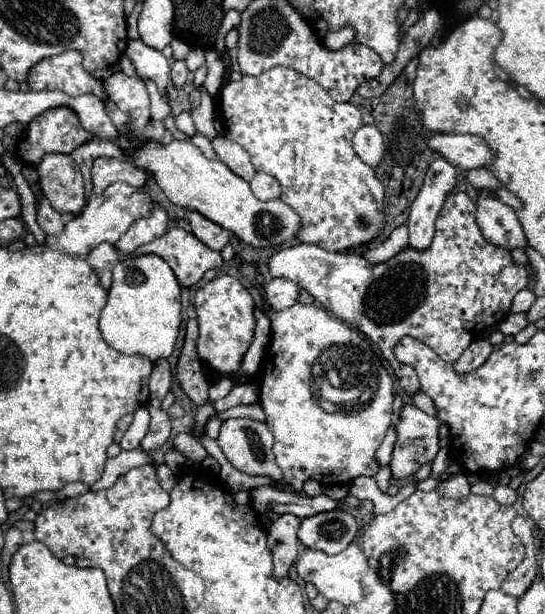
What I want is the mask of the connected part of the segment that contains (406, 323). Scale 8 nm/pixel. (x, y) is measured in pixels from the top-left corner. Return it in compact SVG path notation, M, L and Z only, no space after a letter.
M449 193L445 199L445 205L437 217L437 231L435 239L429 249L415 251L415 249L403 249L399 255L389 259L381 265L369 265L359 253L353 251L341 251L331 253L321 249L319 245L295 245L279 249L271 255L267 263L273 277L283 277L305 289L311 297L321 301L321 305L331 311L337 319L357 327L361 333L365 333L385 355L385 359L391 363L395 377L401 385L401 389L409 385L417 385L417 379L403 383L401 377L401 363L393 355L393 347L399 339L405 335L415 337L423 341L425 345L431 345L431 349L447 363L455 363L461 353L469 347L471 341L475 341L487 327L497 325L503 321L509 313L513 297L527 287L529 273L525 265L515 265L511 259L511 251L505 247L497 247L489 243L475 221L475 203L465 193Z

